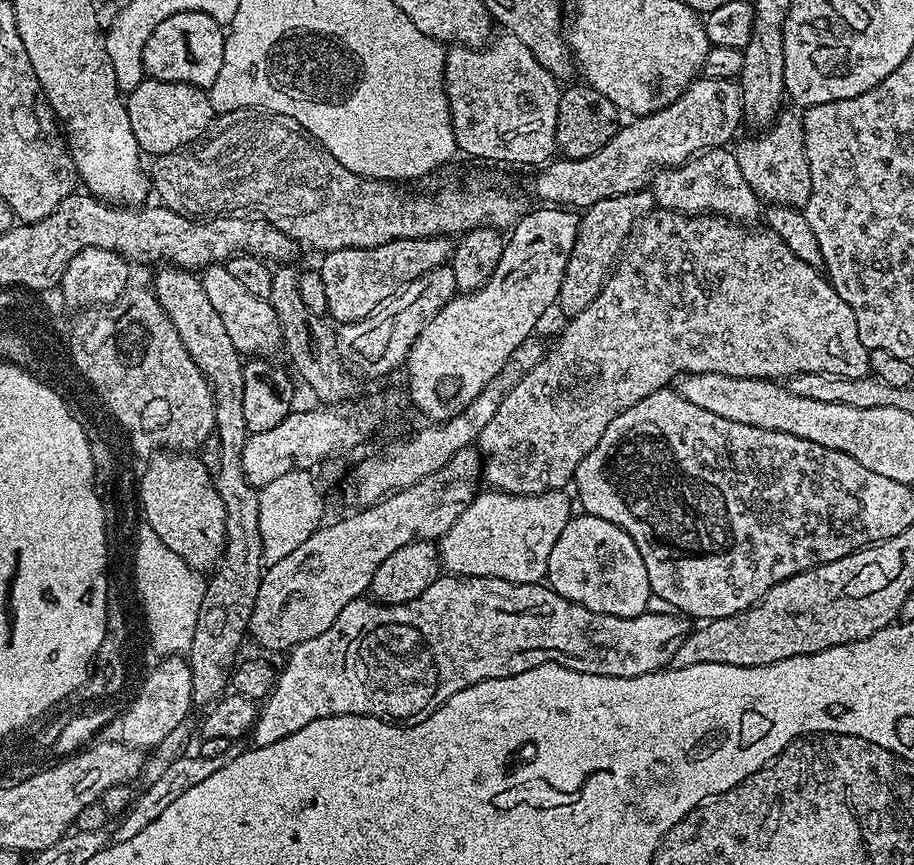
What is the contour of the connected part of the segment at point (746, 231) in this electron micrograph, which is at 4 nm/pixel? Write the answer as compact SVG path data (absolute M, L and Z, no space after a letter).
M657 207L648 213L637 223L630 239L625 243L607 282L602 286L602 290L598 294L598 298L594 298L594 302L590 302L590 306L586 306L586 310L582 310L582 314L571 317L567 321L568 325L564 328L564 333L560 336L560 341L556 345L549 347L545 351L542 362L538 362L538 366L534 366L534 370L530 370L530 374L526 374L526 378L522 378L522 382L518 382L518 386L514 386L512 390L504 398L498 406L498 410L494 414L494 418L490 418L490 422L486 422L486 430L482 430L478 441L479 451L483 454L482 462L482 480L489 489L497 492L509 492L515 496L537 496L543 492L555 492L564 490L569 487L570 481L575 477L578 466L582 462L582 458L586 458L586 454L590 454L590 450L594 450L594 446L598 446L598 438L602 438L602 434L606 434L606 426L610 426L610 422L614 422L614 418L618 418L618 414L622 414L626 410L630 410L630 406L634 406L638 402L642 402L642 398L646 398L650 394L660 391L661 388L667 388L675 381L677 376L685 376L686 374L730 374L734 378L758 378L759 380L775 380L783 381L785 378L794 374L802 374L803 372L825 372L826 374L834 374L835 376L845 376L846 378L862 378L869 375L868 354L870 349L862 346L862 342L858 338L858 322L854 322L854 310L850 310L850 306L846 306L846 302L842 302L842 298L838 298L838 294L832 289L831 284L817 269L811 268L806 262L802 262L802 258L798 258L798 254L794 254L794 250L790 250L790 246L786 246L786 242L782 242L782 238L778 238L775 232L765 230L763 227L752 229L752 226L745 226L740 222L733 222L721 215L703 214L703 215L684 215L683 212L674 212L670 209Z

